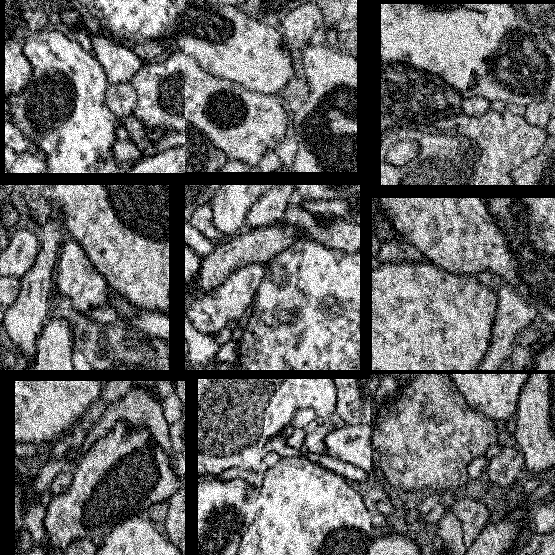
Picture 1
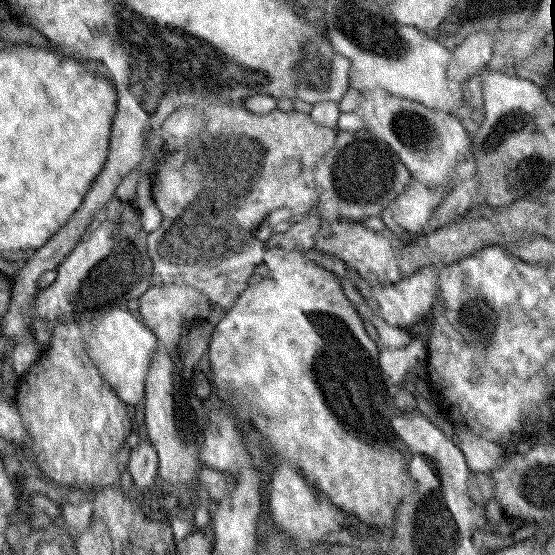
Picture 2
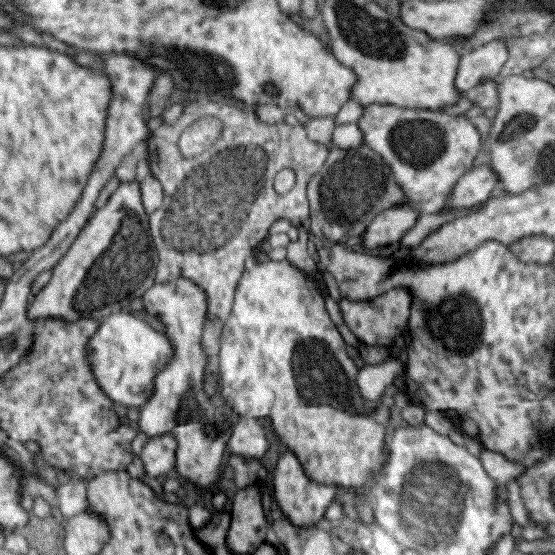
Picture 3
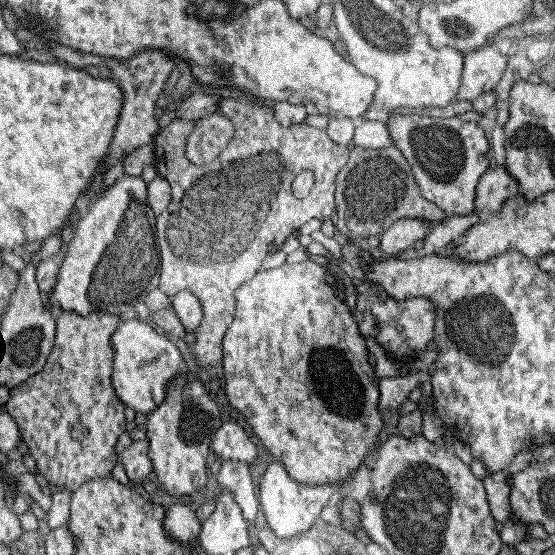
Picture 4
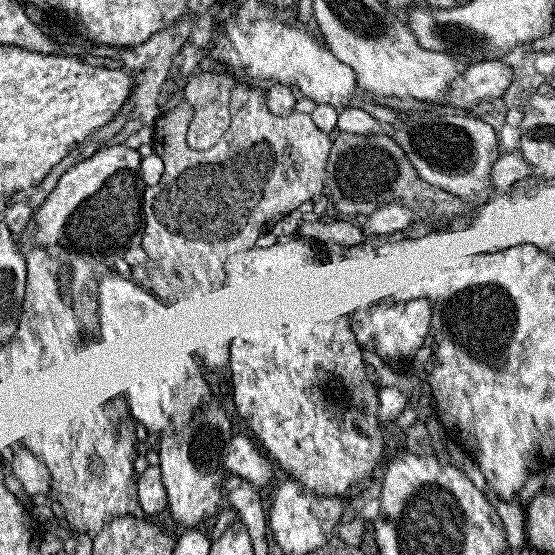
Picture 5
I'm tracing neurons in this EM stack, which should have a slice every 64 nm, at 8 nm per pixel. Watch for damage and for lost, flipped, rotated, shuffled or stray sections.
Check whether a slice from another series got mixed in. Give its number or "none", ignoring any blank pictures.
none

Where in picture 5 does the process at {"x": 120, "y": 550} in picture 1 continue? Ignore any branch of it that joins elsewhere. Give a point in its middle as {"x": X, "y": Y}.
{"x": 165, "y": 386}

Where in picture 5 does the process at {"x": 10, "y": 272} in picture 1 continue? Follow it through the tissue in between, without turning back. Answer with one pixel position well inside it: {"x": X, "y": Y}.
{"x": 242, "y": 458}

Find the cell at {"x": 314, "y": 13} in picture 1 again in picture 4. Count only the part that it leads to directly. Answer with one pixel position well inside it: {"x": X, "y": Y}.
{"x": 483, "y": 69}

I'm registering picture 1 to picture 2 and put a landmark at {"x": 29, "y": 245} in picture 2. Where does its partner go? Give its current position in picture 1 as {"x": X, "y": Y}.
{"x": 44, "y": 440}

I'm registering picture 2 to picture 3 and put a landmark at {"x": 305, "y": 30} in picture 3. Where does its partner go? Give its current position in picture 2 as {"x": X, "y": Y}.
{"x": 299, "y": 20}

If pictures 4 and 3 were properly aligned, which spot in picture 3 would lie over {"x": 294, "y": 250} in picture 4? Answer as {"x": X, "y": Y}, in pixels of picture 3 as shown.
{"x": 276, "y": 245}

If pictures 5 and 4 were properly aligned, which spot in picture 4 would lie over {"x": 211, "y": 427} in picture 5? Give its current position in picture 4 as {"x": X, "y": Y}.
{"x": 202, "y": 416}

